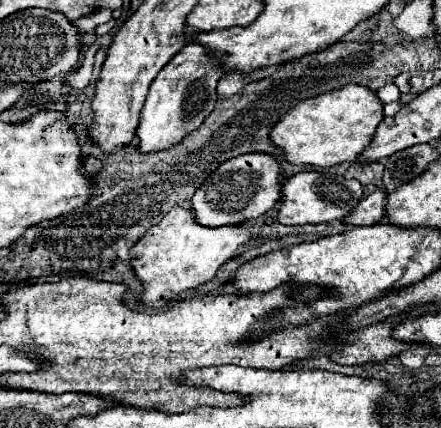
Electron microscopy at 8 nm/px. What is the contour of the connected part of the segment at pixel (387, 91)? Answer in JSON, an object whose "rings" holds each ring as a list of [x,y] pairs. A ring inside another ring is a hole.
{"rings":[[[391,82],[391,84],[385,84],[385,86],[377,92],[377,96],[379,96],[383,102],[393,102],[393,100],[399,100],[401,92],[399,92],[399,88]]]}

